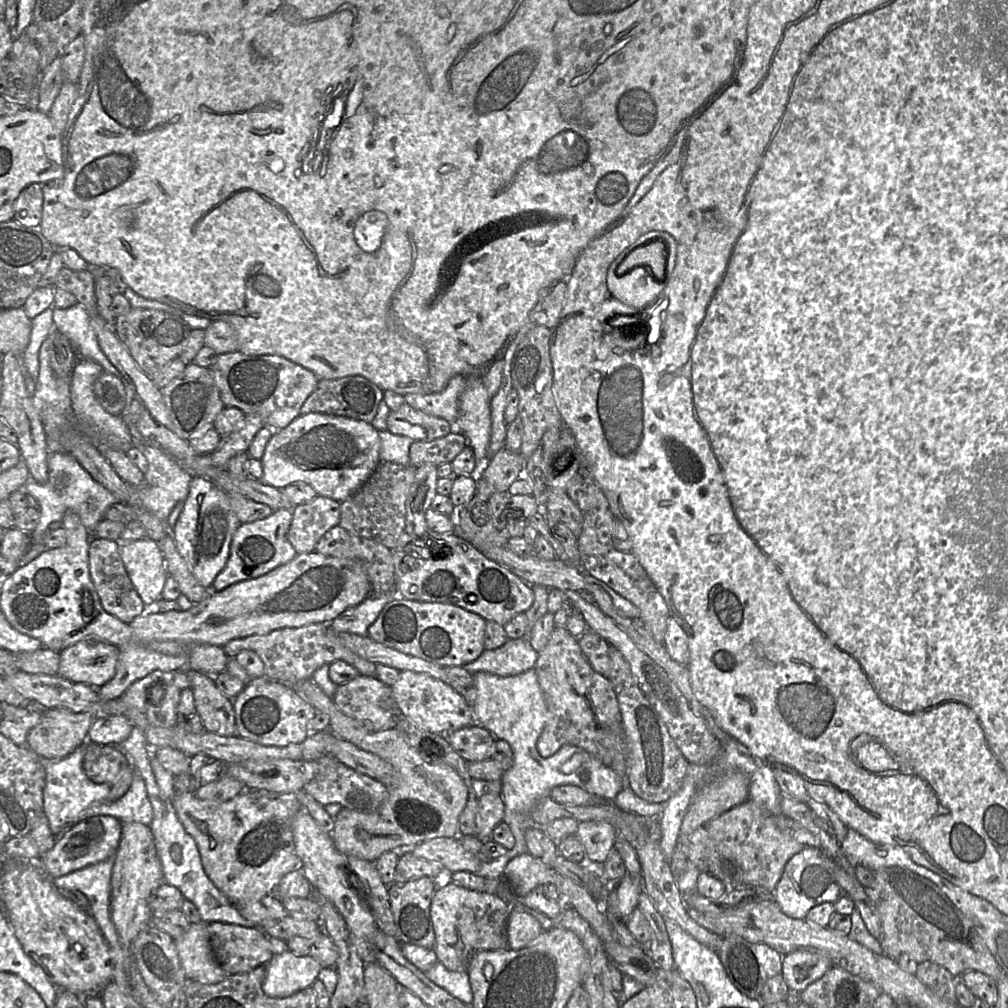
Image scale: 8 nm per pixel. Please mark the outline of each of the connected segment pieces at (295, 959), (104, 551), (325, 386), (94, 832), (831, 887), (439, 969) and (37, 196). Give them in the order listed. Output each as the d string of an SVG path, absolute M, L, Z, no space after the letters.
M290 950L274 955L267 964L262 983L264 993L270 997L288 997L311 986L322 966L310 956L296 956Z
M92 538L89 544L88 557L90 576L104 610L127 624L142 615L146 605L126 571L120 555L119 541Z
M355 375L337 379L323 379L318 381L315 390L303 403L300 413L301 415L323 413L371 423L382 399L383 391L363 376Z
M109 815L83 819L56 839L54 846L41 858L39 865L49 877L55 879L102 862L116 853L121 839L121 827L122 823Z
M806 847L794 855L786 864L780 881L773 891L773 899L782 912L793 919L805 919L813 907L825 903L835 903L842 891L835 879L835 865L822 849Z
M436 962L436 964L425 972L425 975L453 997L471 1006L473 1002L473 992L467 971L451 971L441 962Z
M32 183L18 196L14 203L14 220L27 227L38 227L43 211L43 185Z

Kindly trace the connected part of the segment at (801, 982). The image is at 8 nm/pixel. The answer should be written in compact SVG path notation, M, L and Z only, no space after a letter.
M809 949L792 951L782 958L781 975L790 990L801 993L833 966L829 957Z

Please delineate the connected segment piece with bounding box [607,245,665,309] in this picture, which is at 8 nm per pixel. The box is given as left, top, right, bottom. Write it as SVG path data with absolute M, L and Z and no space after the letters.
M637 248L631 249L618 263L616 267L611 263L607 273L607 286L610 294L618 301L635 309L646 309L652 303L658 301L663 294L665 283L658 279L657 274L653 277L643 267L636 267L624 276L617 274L617 268Z

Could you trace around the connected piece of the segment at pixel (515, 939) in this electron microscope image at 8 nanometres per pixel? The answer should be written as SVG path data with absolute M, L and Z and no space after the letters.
M510 907L507 923L509 948L520 950L535 941L543 932L539 921L524 911L515 911Z

